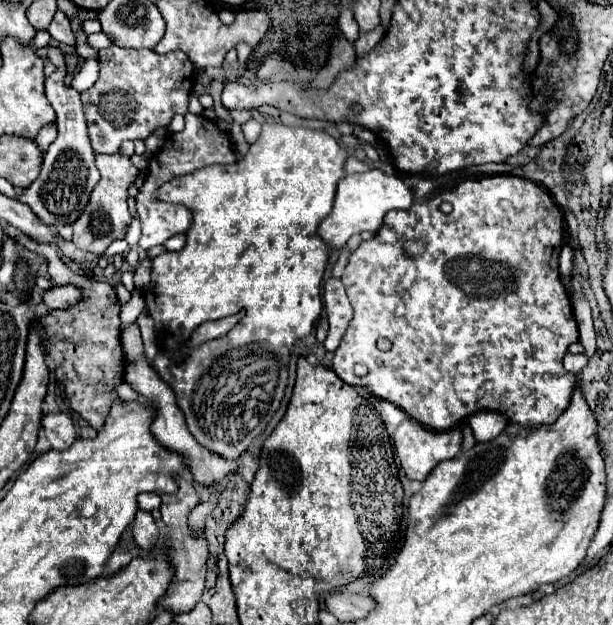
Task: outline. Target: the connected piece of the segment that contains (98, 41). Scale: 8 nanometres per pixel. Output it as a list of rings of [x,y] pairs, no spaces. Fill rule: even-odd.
[[[95,33],[87,36],[87,43],[96,49],[102,51],[102,49],[108,49],[112,45],[112,41],[104,35],[104,33]]]

